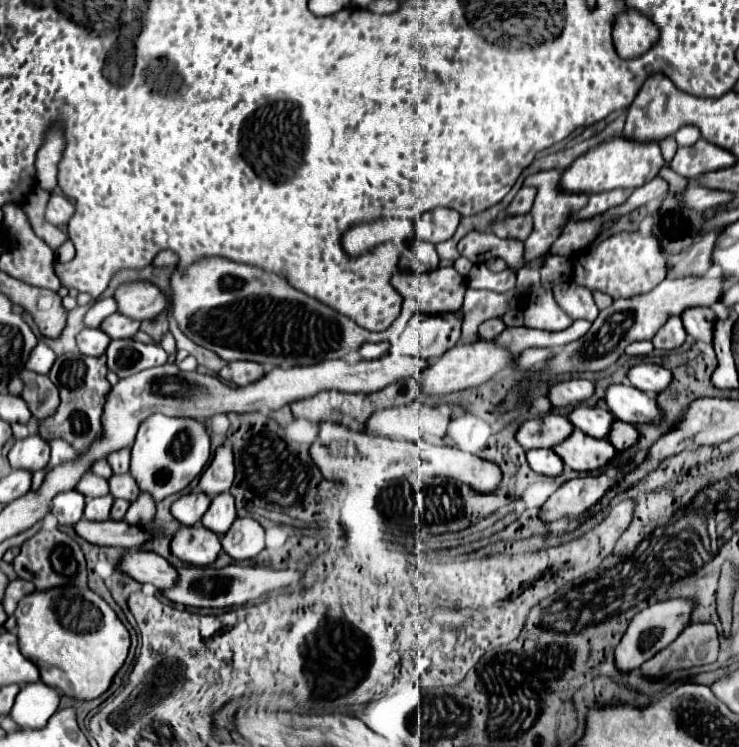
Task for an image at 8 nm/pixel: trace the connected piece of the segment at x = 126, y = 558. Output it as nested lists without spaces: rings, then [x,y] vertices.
[[[126,551],[116,569],[138,583],[152,583],[156,589],[168,589],[176,581],[176,569],[150,551]]]

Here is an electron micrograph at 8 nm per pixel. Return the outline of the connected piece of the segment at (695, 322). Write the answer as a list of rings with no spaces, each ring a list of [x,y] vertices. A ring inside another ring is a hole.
[[[690,307],[682,311],[680,315],[684,329],[688,335],[692,335],[696,341],[712,343],[712,325],[716,321],[716,315],[708,307]]]

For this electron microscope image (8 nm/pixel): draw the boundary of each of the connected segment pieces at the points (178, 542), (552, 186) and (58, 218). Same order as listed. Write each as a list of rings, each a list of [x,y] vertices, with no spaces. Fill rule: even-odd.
[[[202,525],[180,527],[170,543],[170,551],[184,563],[206,567],[212,565],[220,553],[220,539]]]
[[[550,169],[550,171],[540,171],[536,175],[530,175],[524,181],[524,185],[536,187],[536,191],[538,191],[536,199],[534,199],[534,205],[532,205],[532,211],[530,211],[530,215],[534,217],[534,231],[532,231],[532,235],[524,243],[526,245],[526,253],[524,253],[526,261],[532,261],[532,259],[536,259],[540,255],[546,255],[550,251],[550,245],[560,237],[568,217],[574,211],[582,209],[586,205],[586,201],[588,201],[586,193],[568,193],[568,191],[562,191],[560,189],[560,175],[562,175],[560,171]]]
[[[52,193],[45,212],[45,219],[48,223],[62,225],[62,223],[68,223],[72,215],[74,215],[74,205],[64,195]]]

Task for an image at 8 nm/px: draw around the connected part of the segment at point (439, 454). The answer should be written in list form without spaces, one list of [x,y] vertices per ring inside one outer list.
[[[418,445],[420,467],[416,473],[420,477],[450,477],[462,483],[472,485],[478,491],[492,491],[498,487],[502,473],[500,469],[472,453],[458,451],[454,447],[436,447],[436,445]]]

